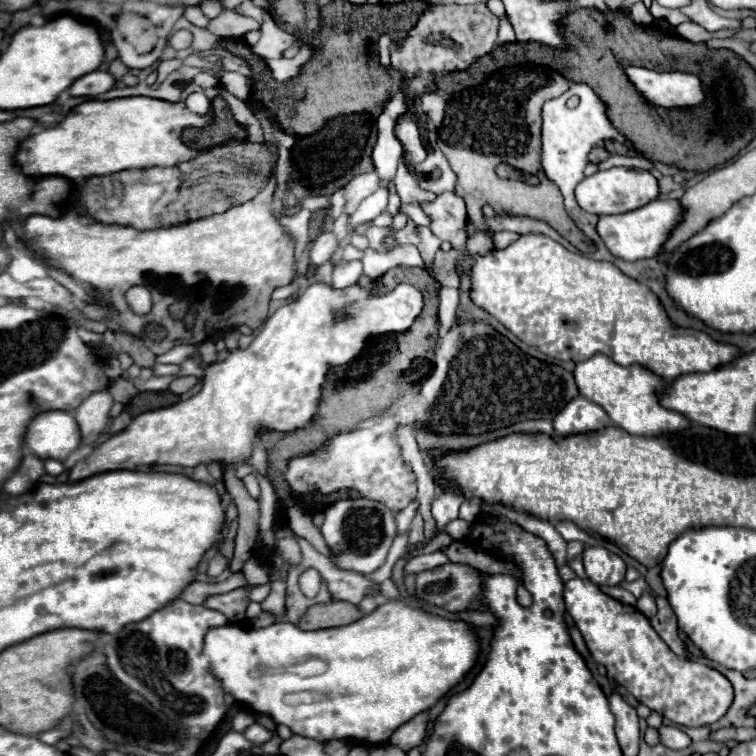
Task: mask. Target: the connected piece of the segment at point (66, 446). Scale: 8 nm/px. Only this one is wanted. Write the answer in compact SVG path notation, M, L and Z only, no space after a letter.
M64 410L38 414L26 432L26 444L42 460L54 458L64 462L80 446L80 442L76 418Z

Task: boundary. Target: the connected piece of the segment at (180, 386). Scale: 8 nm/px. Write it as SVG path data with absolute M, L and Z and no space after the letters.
M180 376L180 380L172 380L170 390L174 394L182 394L182 392L188 392L196 382L198 382L198 378L194 378L194 376Z

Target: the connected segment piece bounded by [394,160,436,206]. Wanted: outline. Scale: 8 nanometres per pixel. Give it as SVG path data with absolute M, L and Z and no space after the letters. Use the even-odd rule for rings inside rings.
M400 160L400 164L398 164L398 174L396 174L394 184L396 184L396 190L398 190L402 204L414 204L416 206L420 200L430 200L430 198L436 196L434 192L418 186L416 178L412 176L412 172L408 170L404 160Z

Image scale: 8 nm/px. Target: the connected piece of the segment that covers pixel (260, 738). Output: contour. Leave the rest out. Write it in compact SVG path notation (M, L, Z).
M254 722L252 726L248 726L246 730L244 730L244 736L252 742L252 744L264 744L264 742L268 742L270 740L270 732L262 726L262 724L258 724L258 722Z

